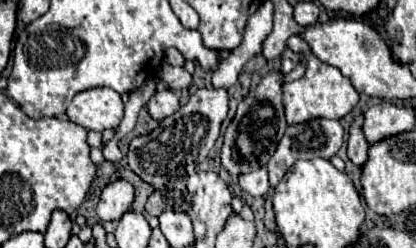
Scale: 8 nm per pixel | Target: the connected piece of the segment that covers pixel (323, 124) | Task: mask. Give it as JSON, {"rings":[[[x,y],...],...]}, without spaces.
{"rings":[[[315,118],[315,120],[309,120],[309,122],[303,122],[303,124],[295,124],[295,126],[289,126],[283,140],[279,142],[275,154],[269,158],[269,182],[271,182],[271,190],[267,192],[265,196],[265,226],[267,230],[271,232],[277,232],[277,224],[275,224],[275,214],[273,214],[273,190],[275,186],[281,182],[281,178],[287,174],[287,170],[297,162],[297,160],[311,160],[311,158],[333,158],[337,154],[337,150],[341,148],[343,144],[343,126],[339,120],[327,120],[327,118]]]}

